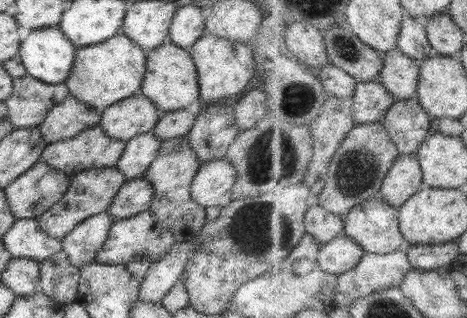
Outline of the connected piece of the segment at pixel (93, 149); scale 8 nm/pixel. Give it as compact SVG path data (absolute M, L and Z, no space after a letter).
M96 125L81 131L72 139L48 144L42 151L39 161L44 162L44 164L54 170L60 171L60 173L65 174L67 177L72 177L75 174L81 173L81 171L91 168L115 167L124 147L124 141L110 139L103 132L103 129Z

